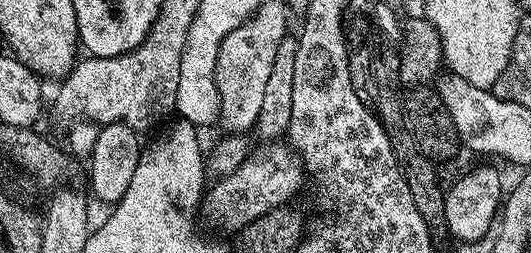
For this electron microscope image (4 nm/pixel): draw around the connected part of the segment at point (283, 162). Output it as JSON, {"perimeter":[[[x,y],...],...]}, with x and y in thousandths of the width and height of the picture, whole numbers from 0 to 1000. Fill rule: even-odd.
{"perimeter":[[[527,565],[518,573],[524,577],[501,593],[499,605],[480,601],[469,617],[456,660],[441,676],[441,692],[401,711],[390,735],[373,814],[375,838],[384,838],[388,870],[401,874],[426,917],[444,929],[456,897],[478,881],[486,850],[501,850],[501,834],[522,826],[525,810],[544,806],[552,791],[548,779],[565,747],[569,656],[540,585],[535,593]]]}

